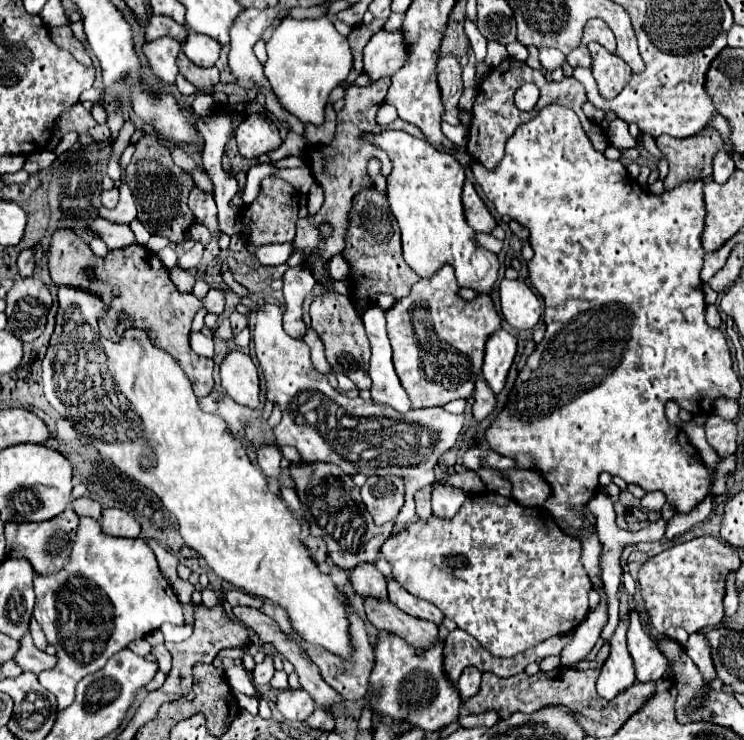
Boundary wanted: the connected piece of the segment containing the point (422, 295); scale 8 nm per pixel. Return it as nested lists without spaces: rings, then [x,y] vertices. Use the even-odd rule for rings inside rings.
[[[444,265],[430,279],[420,279],[418,283],[414,283],[410,295],[398,299],[394,307],[386,311],[388,339],[394,351],[394,367],[402,381],[402,387],[410,395],[412,409],[438,407],[452,399],[470,399],[474,391],[474,381],[482,369],[484,343],[488,335],[500,327],[500,317],[488,295],[480,295],[474,301],[464,301],[458,291],[460,287],[456,283],[452,265]]]

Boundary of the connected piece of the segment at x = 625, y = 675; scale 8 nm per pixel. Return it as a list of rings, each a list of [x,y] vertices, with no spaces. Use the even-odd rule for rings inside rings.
[[[624,615],[610,639],[610,655],[600,669],[600,677],[596,681],[598,695],[604,699],[616,697],[622,689],[636,681],[634,663],[626,649],[626,629],[630,623],[630,615]]]

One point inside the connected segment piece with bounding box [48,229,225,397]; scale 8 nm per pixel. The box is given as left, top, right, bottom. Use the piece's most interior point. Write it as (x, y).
(133, 281)

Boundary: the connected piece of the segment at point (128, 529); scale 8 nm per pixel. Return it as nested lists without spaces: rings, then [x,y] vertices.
[[[104,509],[102,519],[100,519],[100,527],[104,529],[106,535],[112,535],[112,537],[130,537],[130,539],[134,539],[134,537],[140,535],[138,521],[134,521],[122,509]]]

